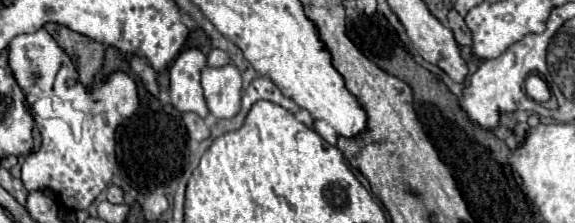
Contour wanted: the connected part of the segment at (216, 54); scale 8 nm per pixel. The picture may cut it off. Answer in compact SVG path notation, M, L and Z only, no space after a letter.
M213 48L207 58L209 58L207 60L209 66L225 66L225 64L229 64L229 56L223 50L219 50L219 48Z

